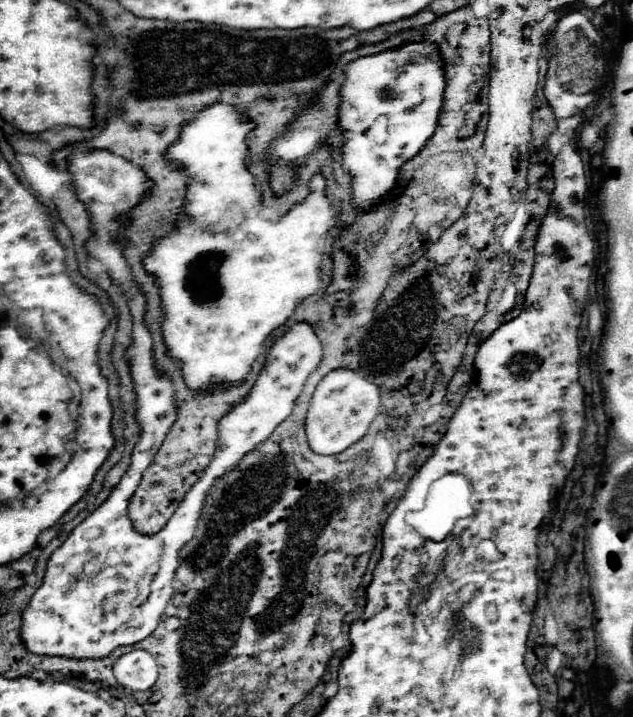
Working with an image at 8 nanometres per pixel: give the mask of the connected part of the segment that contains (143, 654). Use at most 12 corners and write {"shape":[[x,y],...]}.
{"shape":[[136,648],[114,662],[118,684],[130,692],[150,690],[158,664]]}

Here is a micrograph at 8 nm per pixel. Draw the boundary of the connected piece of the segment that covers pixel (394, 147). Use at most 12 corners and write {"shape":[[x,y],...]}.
{"shape":[[438,46],[346,66],[342,166],[372,208],[438,128]]}

